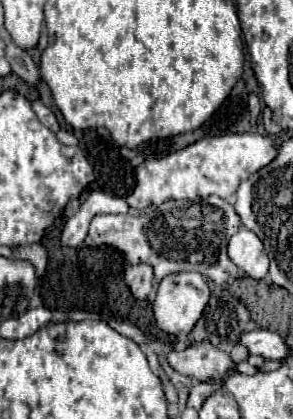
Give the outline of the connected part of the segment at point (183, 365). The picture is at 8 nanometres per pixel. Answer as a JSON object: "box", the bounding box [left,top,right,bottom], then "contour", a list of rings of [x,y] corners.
{"box":[166,340,236,382],"contour":[[[208,340],[188,346],[180,352],[172,350],[166,356],[166,360],[180,374],[200,382],[226,380],[228,376],[234,374],[234,366],[236,366],[226,352],[214,348]]]}

